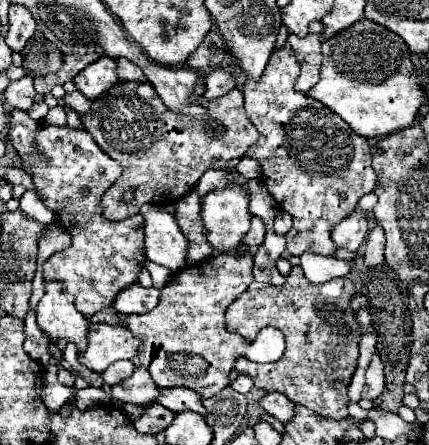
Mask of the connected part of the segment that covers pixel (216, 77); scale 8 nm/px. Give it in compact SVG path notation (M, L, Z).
M214 69L206 77L206 93L204 93L204 99L216 99L220 95L230 93L234 87L236 87L236 79L230 73L226 73L222 69Z

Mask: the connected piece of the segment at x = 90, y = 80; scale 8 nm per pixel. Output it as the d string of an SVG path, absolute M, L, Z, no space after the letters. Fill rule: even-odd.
M100 57L98 61L90 63L84 71L80 71L74 79L76 89L82 91L88 99L98 99L110 87L118 83L116 77L116 61L112 57Z

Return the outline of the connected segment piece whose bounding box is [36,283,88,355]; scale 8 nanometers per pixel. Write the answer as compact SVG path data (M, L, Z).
M48 283L46 293L38 303L38 327L44 331L50 343L58 339L72 341L78 355L88 343L88 321L80 315L74 305L74 297L62 293L58 283Z

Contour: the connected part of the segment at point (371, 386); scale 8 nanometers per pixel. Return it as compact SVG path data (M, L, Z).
M378 355L372 357L372 363L366 373L365 385L362 391L362 399L376 400L378 395L382 395L385 385L384 364Z

